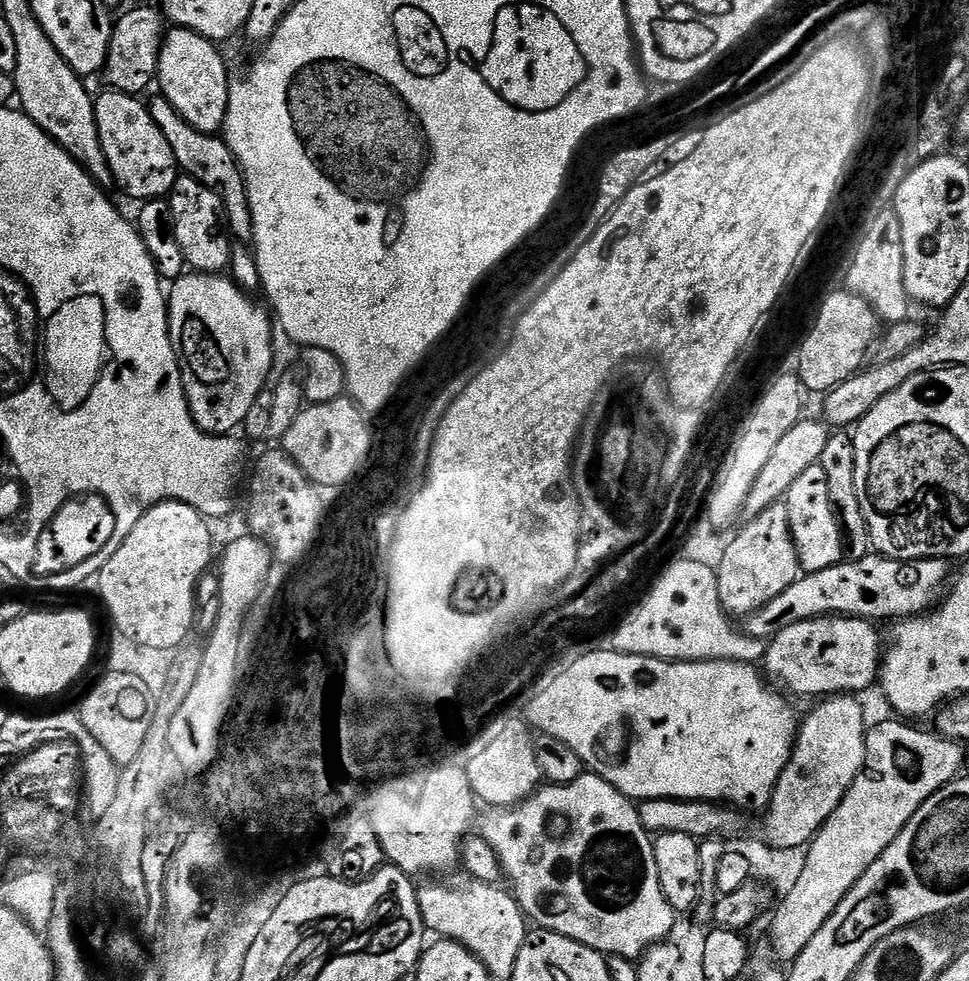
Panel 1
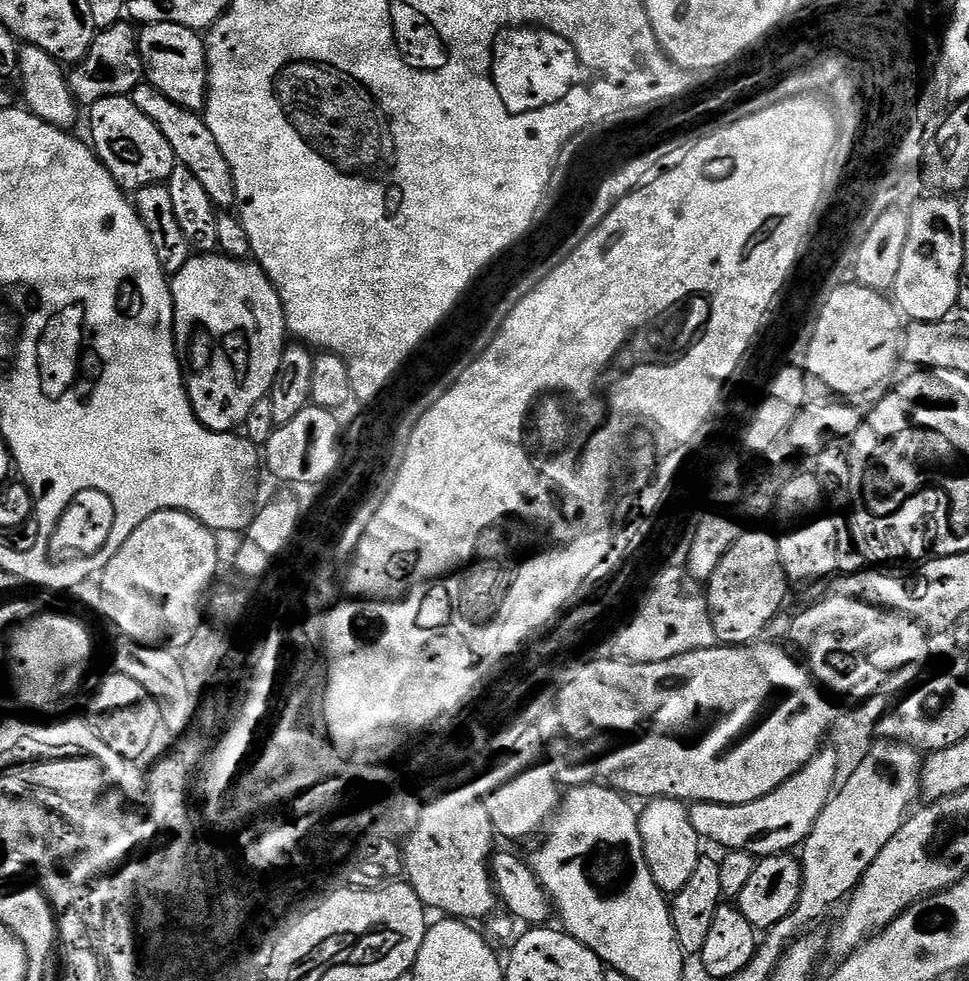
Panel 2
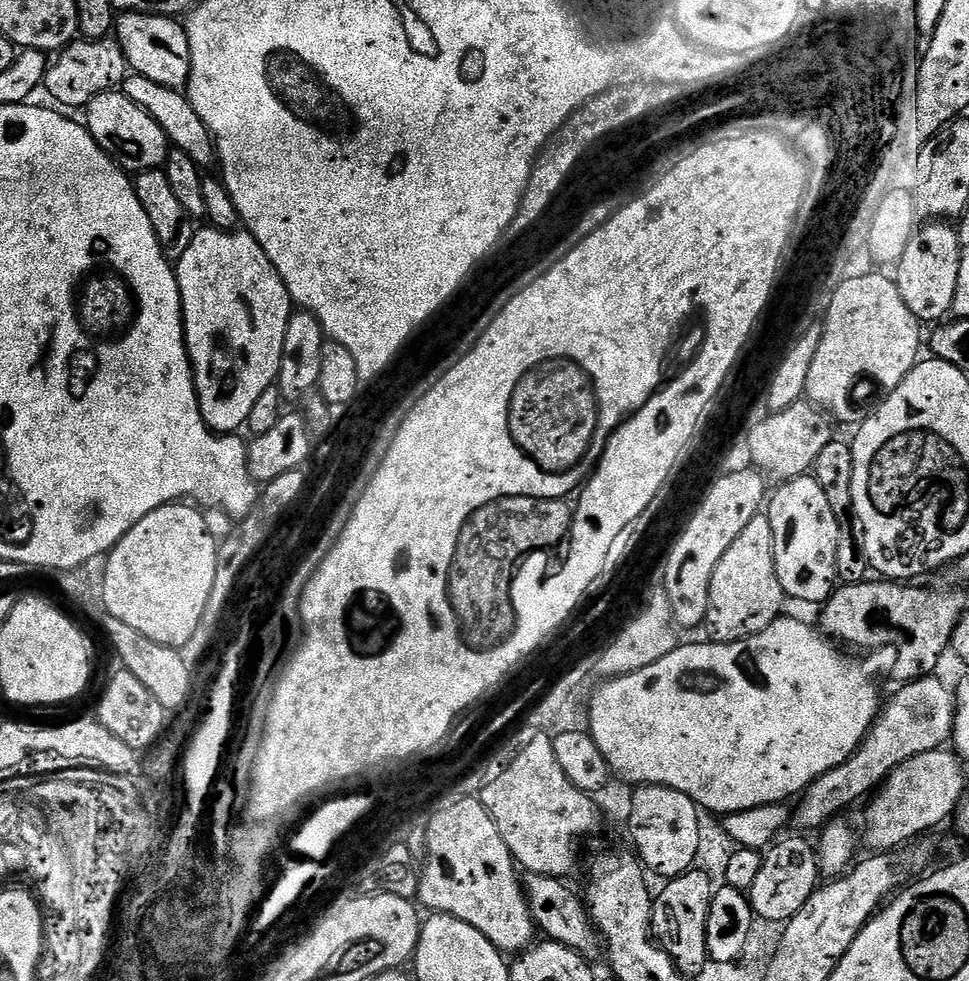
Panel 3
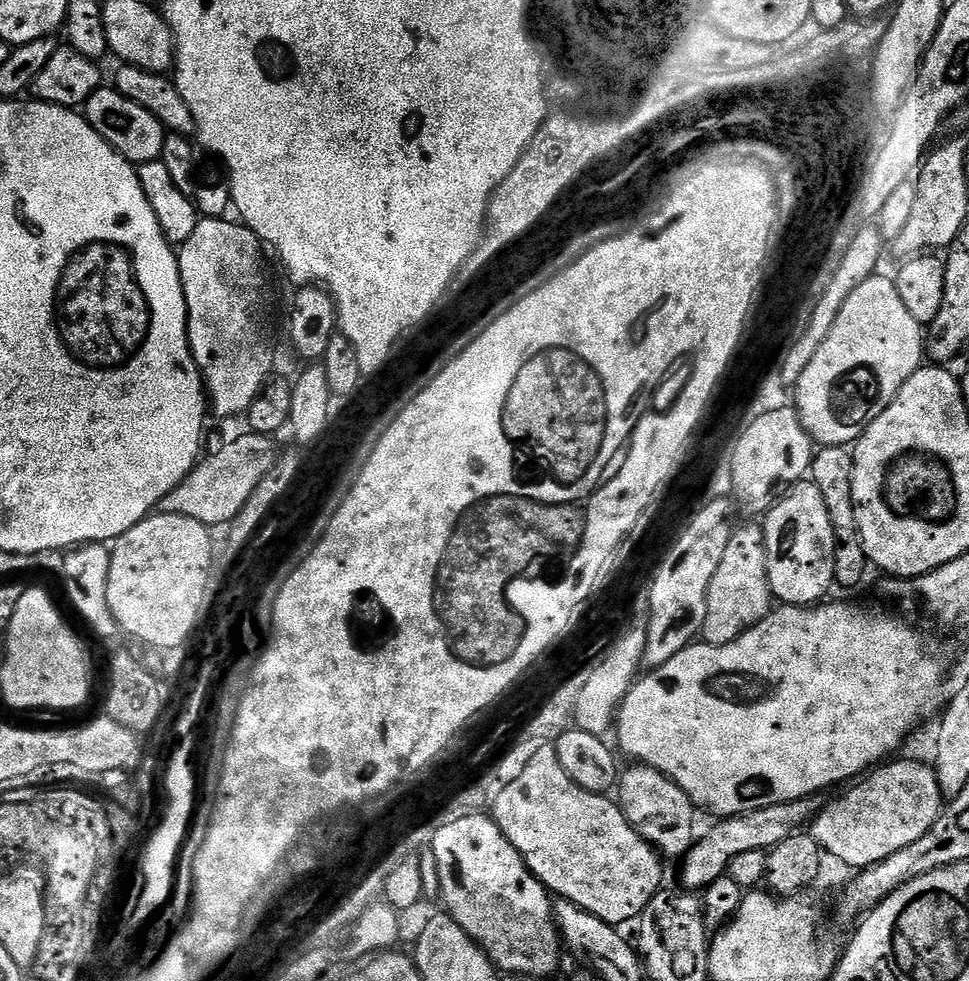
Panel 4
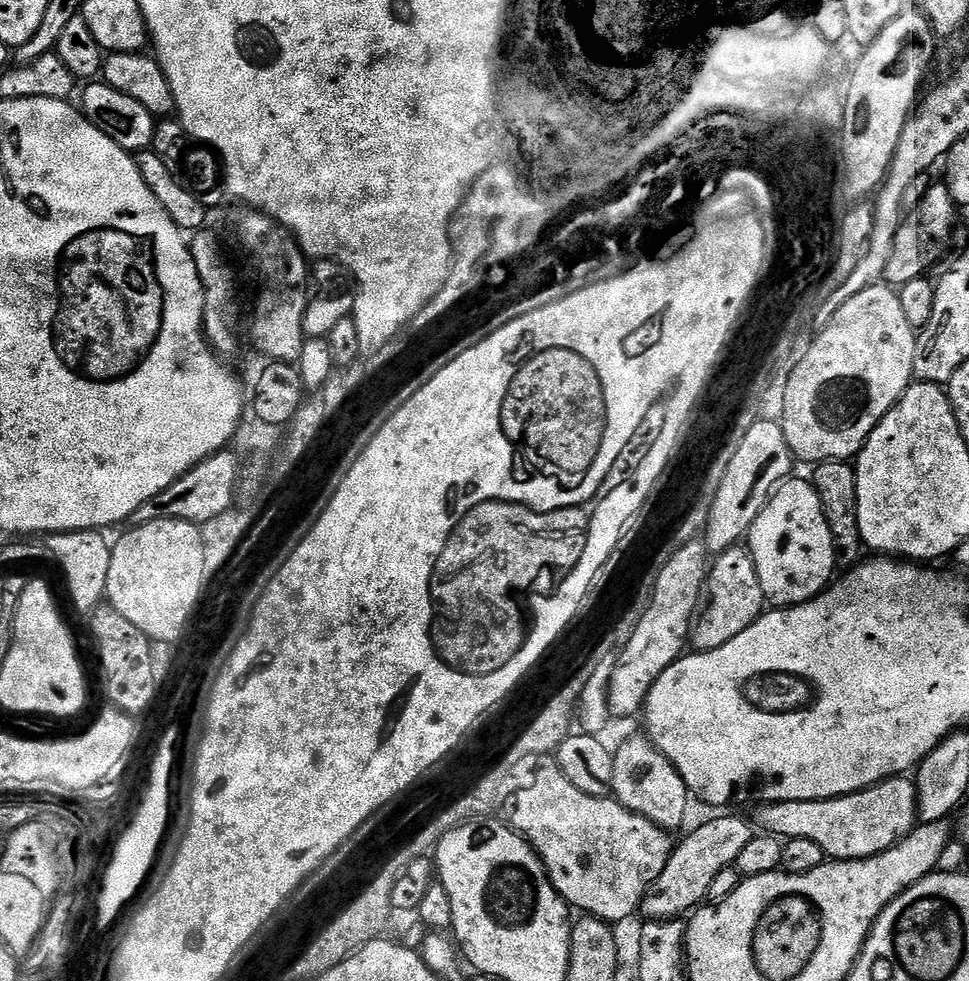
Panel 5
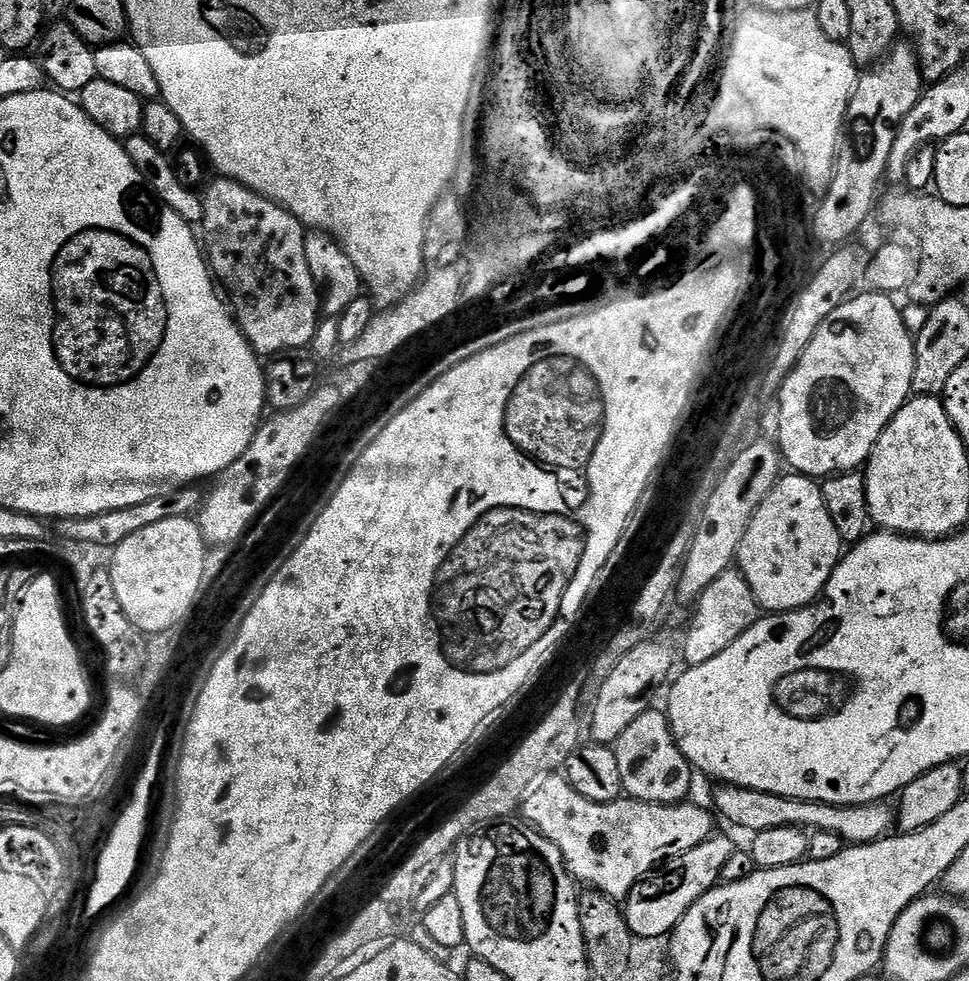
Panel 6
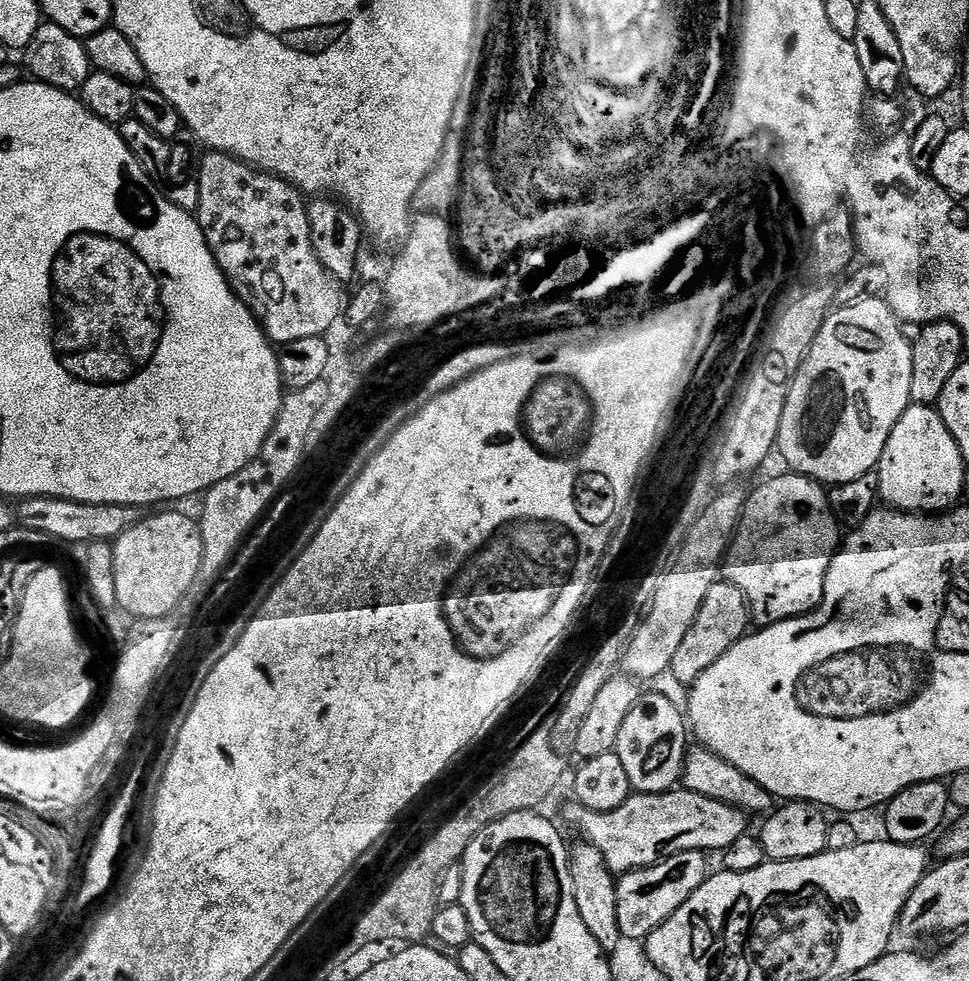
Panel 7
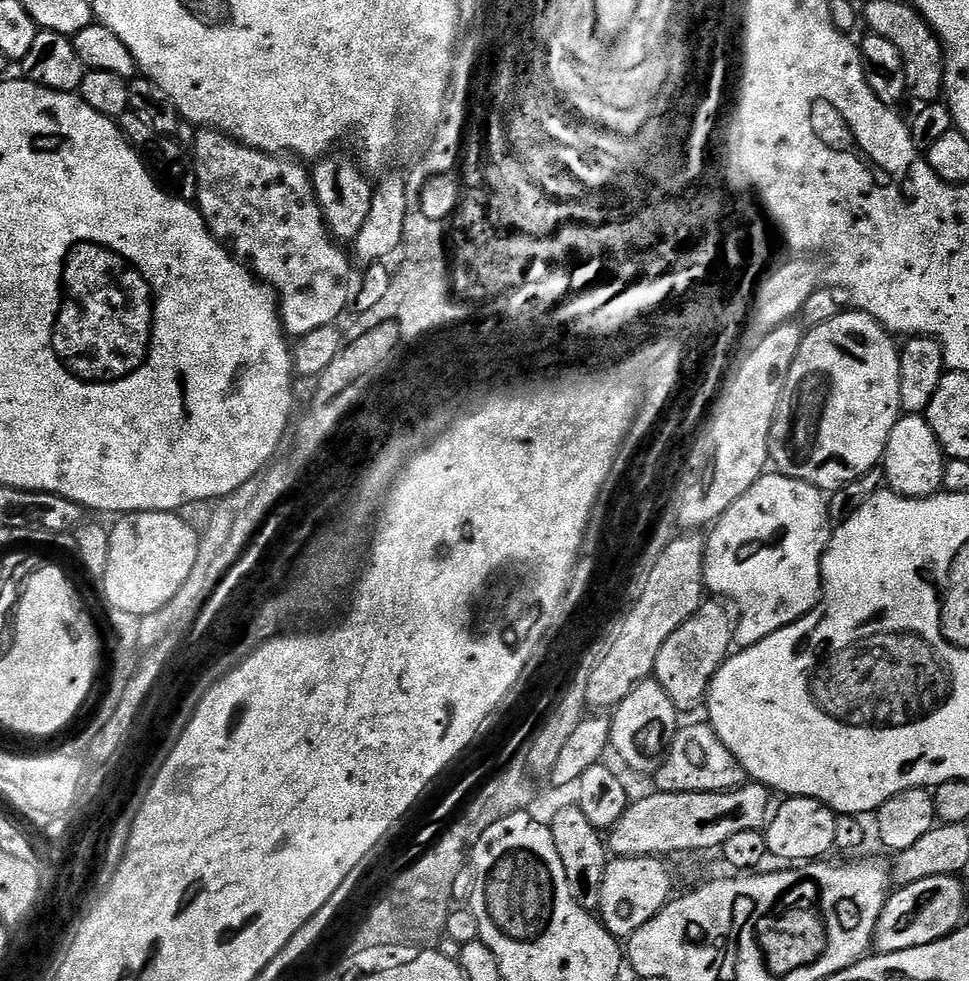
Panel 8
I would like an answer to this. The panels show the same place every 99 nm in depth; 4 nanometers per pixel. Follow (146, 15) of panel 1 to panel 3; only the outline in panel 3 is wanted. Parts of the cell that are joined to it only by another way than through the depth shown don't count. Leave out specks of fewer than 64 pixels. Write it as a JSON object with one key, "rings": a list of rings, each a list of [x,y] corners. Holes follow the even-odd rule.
{"rings":[[[77,38],[49,63],[42,88],[45,93],[48,91],[57,100],[55,103],[61,109],[80,108],[84,110],[87,109],[89,102],[98,98],[98,94],[119,89],[128,75],[130,75],[128,62],[124,57],[123,49],[115,39]]]}

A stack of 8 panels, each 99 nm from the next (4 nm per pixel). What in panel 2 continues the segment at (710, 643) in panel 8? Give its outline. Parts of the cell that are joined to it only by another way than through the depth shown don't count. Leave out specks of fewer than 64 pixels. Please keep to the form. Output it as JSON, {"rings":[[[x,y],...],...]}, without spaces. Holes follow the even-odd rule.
{"rings":[[[745,531],[726,550],[725,556],[717,564],[717,569],[706,581],[706,588],[708,609],[714,622],[717,641],[724,646],[743,646],[759,641],[766,630],[766,622],[770,622],[770,618],[777,616],[785,607],[784,599],[788,596],[788,588],[790,589],[790,581],[780,557],[779,539],[768,532]]]}

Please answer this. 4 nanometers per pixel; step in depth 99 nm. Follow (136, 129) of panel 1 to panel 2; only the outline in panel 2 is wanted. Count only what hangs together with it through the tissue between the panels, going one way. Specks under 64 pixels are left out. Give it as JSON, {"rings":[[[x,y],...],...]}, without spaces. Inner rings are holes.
{"rings":[[[102,98],[91,105],[87,112],[88,124],[92,127],[91,147],[121,188],[134,194],[142,186],[168,181],[178,166],[174,150],[170,150],[170,142],[166,142],[162,130],[158,130],[158,126],[154,126],[154,122],[150,122],[150,118],[146,118],[138,106],[134,106],[131,98]]]}

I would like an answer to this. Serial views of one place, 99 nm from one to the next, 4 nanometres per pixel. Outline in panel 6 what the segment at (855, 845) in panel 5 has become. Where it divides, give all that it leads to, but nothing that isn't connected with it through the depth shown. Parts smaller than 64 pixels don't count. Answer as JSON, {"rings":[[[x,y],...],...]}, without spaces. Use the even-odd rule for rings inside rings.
{"rings":[[[720,784],[717,787],[716,792],[716,808],[715,811],[718,813],[720,811],[720,816],[725,820],[728,824],[733,824],[736,828],[741,828],[742,831],[748,832],[747,834],[755,834],[757,832],[761,832],[762,830],[776,830],[778,826],[794,826],[795,828],[803,828],[805,830],[815,830],[817,832],[833,832],[834,834],[838,834],[841,840],[847,842],[849,845],[853,844],[869,844],[870,842],[874,842],[875,840],[880,840],[886,835],[889,835],[893,831],[894,828],[894,812],[887,803],[881,802],[879,804],[851,804],[850,806],[846,806],[845,808],[839,808],[836,804],[815,804],[813,800],[799,800],[798,798],[786,798],[785,796],[779,796],[778,794],[770,794],[769,792],[759,792],[758,790],[750,790],[749,788],[739,788],[738,786],[734,786],[733,784]]]}

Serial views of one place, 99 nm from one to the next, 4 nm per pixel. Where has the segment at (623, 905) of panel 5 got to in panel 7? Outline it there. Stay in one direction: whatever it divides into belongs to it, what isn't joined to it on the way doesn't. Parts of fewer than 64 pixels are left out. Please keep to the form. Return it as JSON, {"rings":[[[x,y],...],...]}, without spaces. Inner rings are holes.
{"rings":[[[687,790],[633,794],[618,806],[618,810],[609,812],[591,812],[578,803],[569,804],[565,818],[584,835],[581,837],[587,843],[600,851],[606,866],[614,874],[649,868],[679,852],[719,853],[749,831],[749,813]]]}

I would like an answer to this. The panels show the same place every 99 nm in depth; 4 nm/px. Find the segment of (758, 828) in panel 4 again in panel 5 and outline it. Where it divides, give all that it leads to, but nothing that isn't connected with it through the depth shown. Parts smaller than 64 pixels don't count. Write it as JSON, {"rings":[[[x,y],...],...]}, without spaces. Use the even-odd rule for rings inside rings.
{"rings":[[[728,814],[717,815],[720,816],[717,820],[698,825],[681,844],[679,841],[673,847],[666,870],[662,870],[644,897],[642,912],[648,920],[675,920],[691,913],[707,897],[710,882],[714,882],[722,870],[735,865],[738,854],[742,854],[742,849],[752,840],[754,828],[740,816],[724,815]]]}

